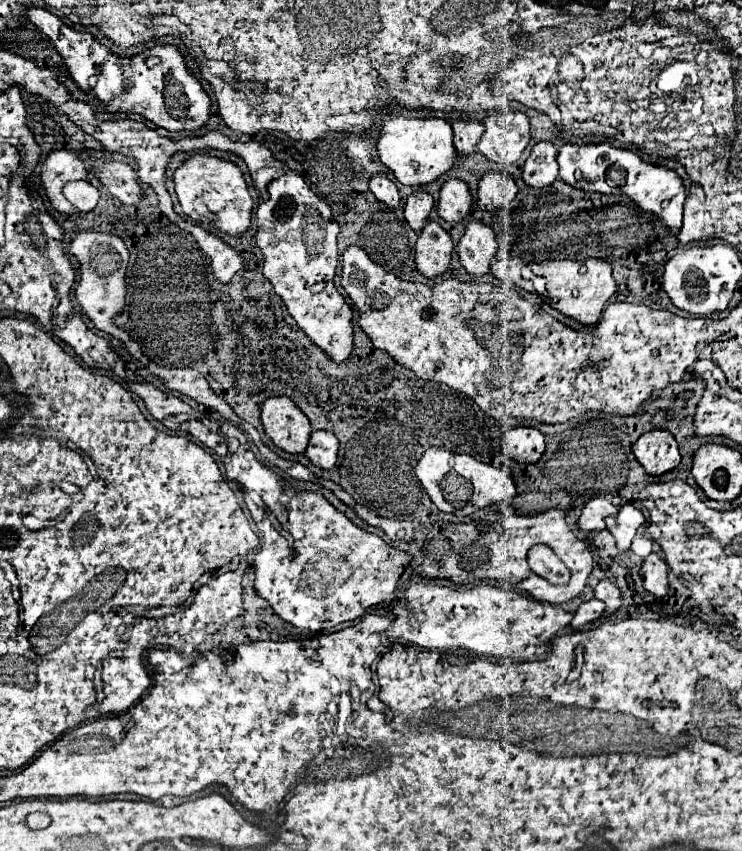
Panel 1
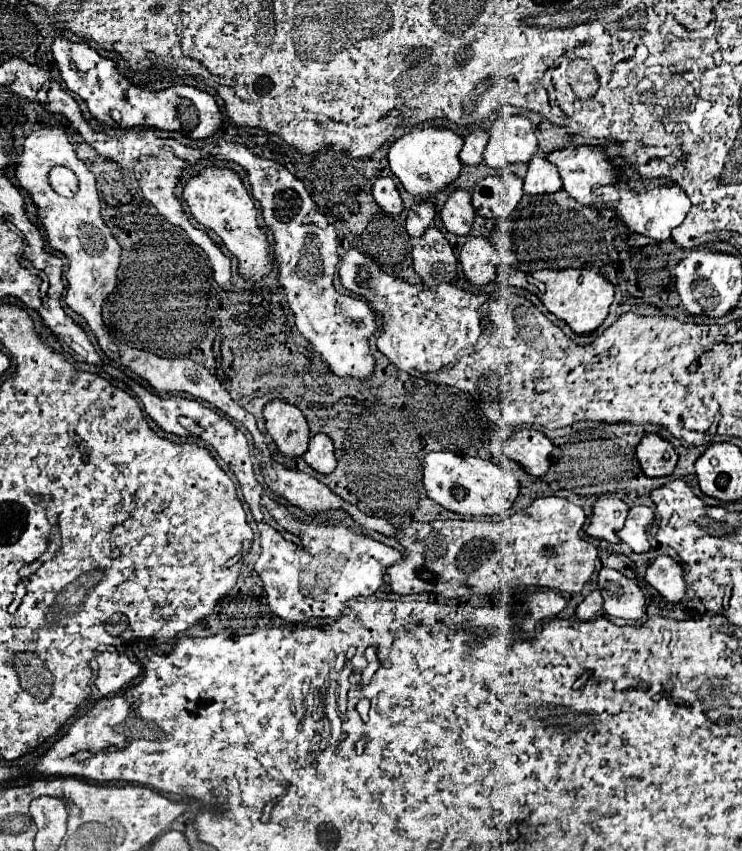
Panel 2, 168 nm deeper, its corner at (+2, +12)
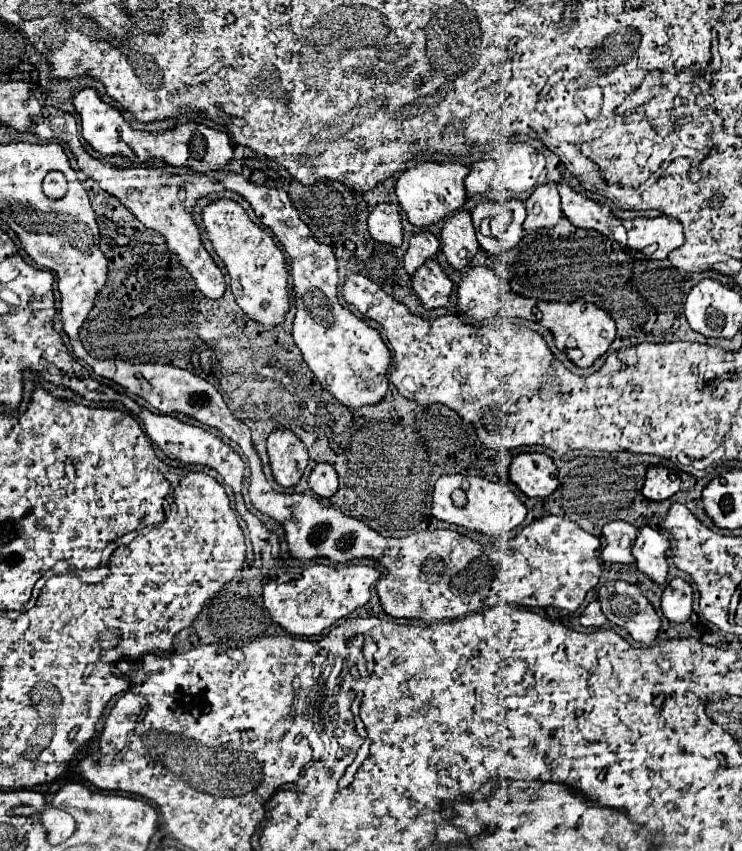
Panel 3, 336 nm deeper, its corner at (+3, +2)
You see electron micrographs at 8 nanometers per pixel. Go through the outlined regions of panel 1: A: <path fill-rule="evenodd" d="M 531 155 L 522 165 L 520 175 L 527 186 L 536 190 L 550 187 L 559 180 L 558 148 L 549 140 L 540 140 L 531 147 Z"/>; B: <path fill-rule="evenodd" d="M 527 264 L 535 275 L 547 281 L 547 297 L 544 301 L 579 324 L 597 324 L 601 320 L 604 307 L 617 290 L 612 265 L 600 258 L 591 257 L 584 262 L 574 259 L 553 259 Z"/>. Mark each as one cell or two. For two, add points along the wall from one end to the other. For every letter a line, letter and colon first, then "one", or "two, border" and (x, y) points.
A: one
B: one

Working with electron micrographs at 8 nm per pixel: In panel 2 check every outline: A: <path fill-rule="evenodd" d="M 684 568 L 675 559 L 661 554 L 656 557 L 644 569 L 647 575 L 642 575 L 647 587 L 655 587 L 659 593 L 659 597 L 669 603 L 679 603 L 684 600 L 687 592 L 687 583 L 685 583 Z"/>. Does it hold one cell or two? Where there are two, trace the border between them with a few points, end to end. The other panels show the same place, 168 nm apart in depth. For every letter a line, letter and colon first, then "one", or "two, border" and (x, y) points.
A: one

